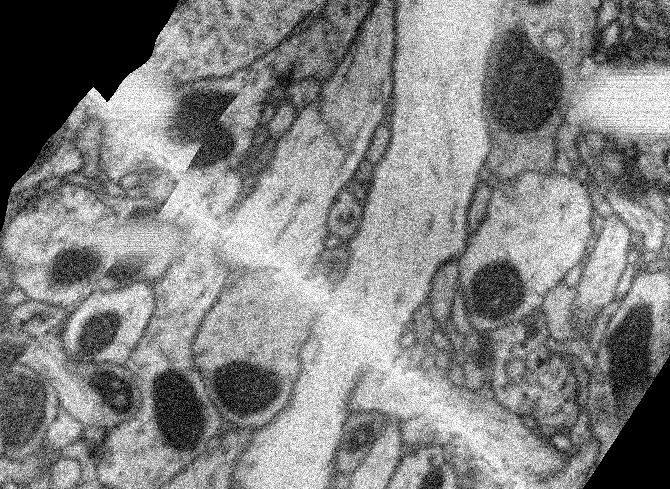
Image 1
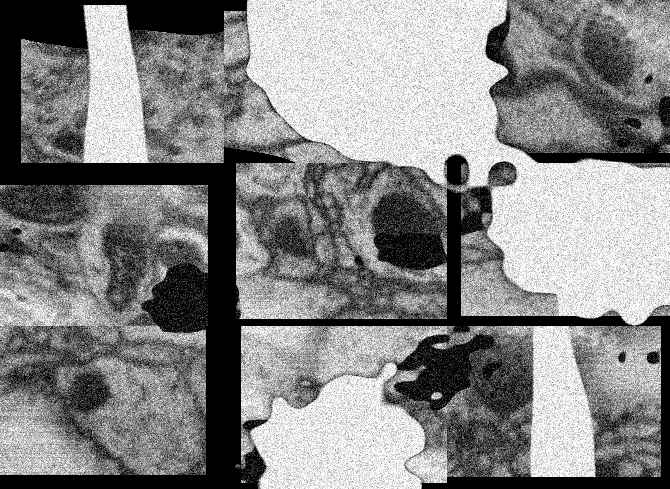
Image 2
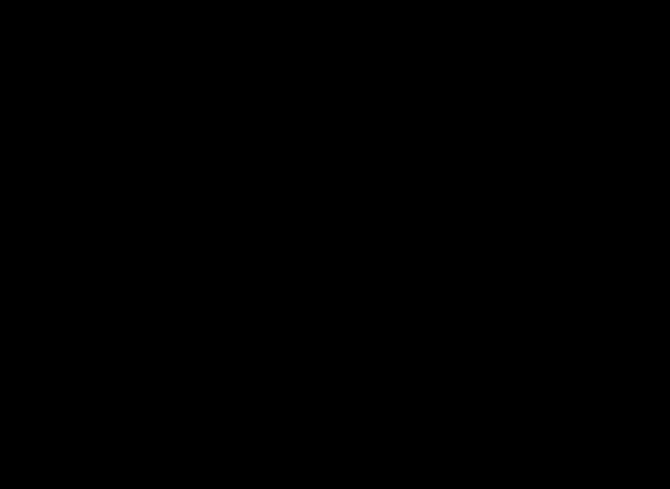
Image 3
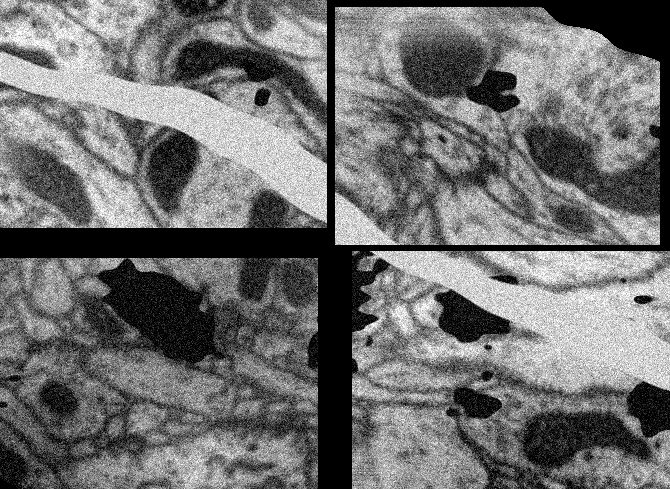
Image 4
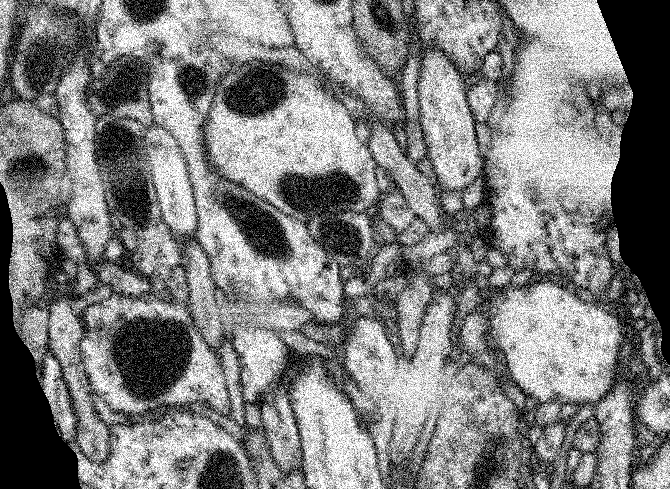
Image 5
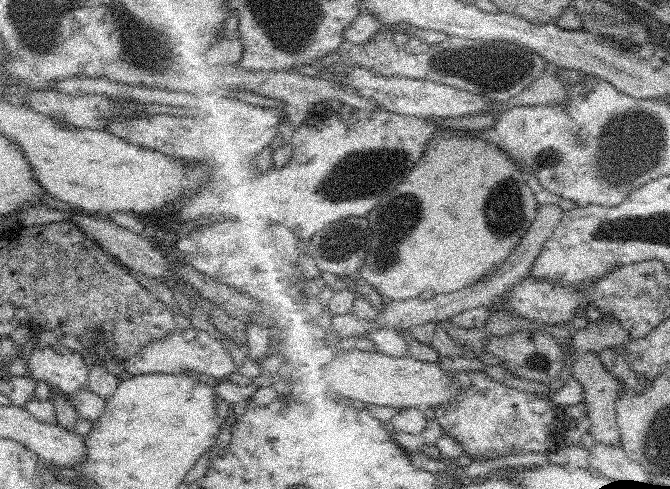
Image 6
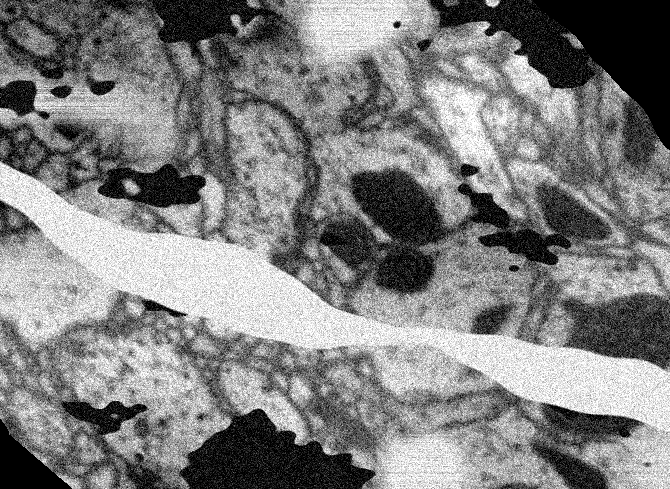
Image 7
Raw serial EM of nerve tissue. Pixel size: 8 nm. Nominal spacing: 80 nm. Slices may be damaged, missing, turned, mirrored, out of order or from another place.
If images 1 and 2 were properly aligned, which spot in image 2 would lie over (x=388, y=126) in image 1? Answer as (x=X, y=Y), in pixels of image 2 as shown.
(x=481, y=255)

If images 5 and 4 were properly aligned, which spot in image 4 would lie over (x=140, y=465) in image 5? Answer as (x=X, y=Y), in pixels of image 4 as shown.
(x=568, y=63)

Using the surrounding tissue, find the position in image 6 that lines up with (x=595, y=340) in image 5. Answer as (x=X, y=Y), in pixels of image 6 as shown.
(x=155, y=463)

